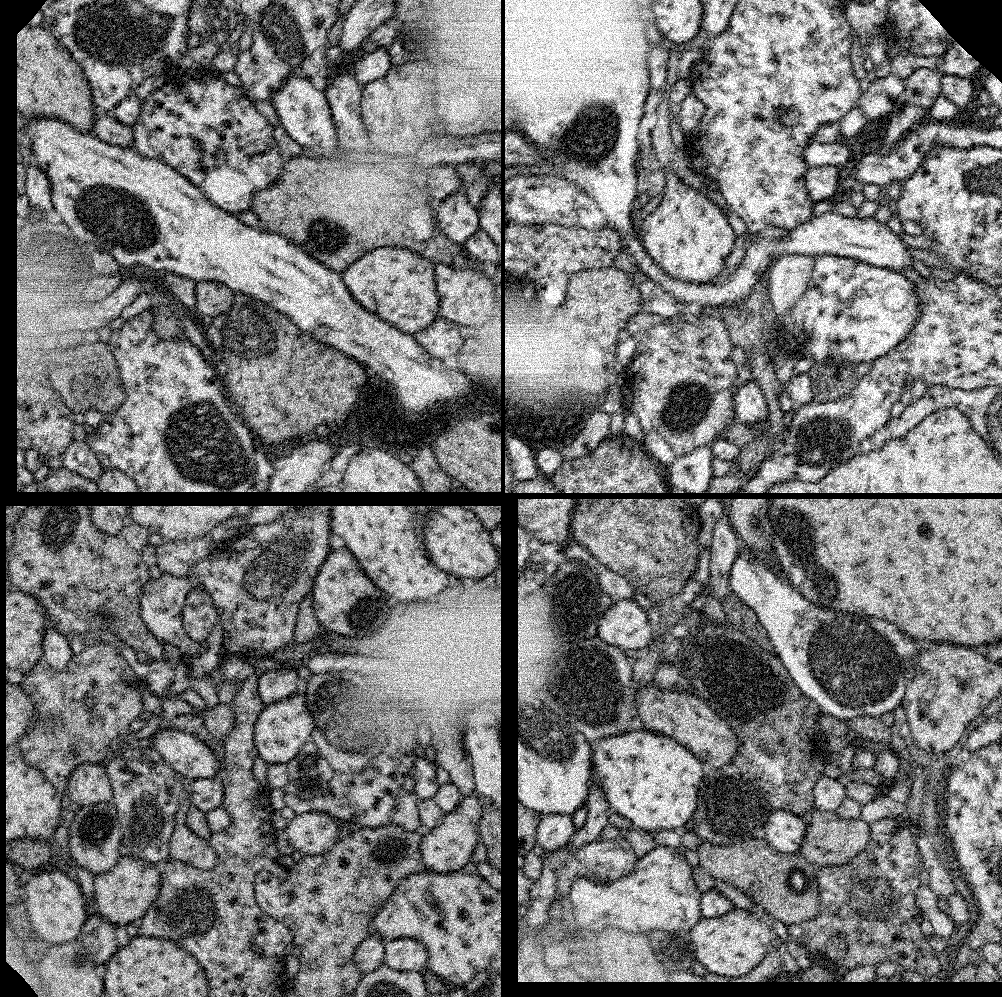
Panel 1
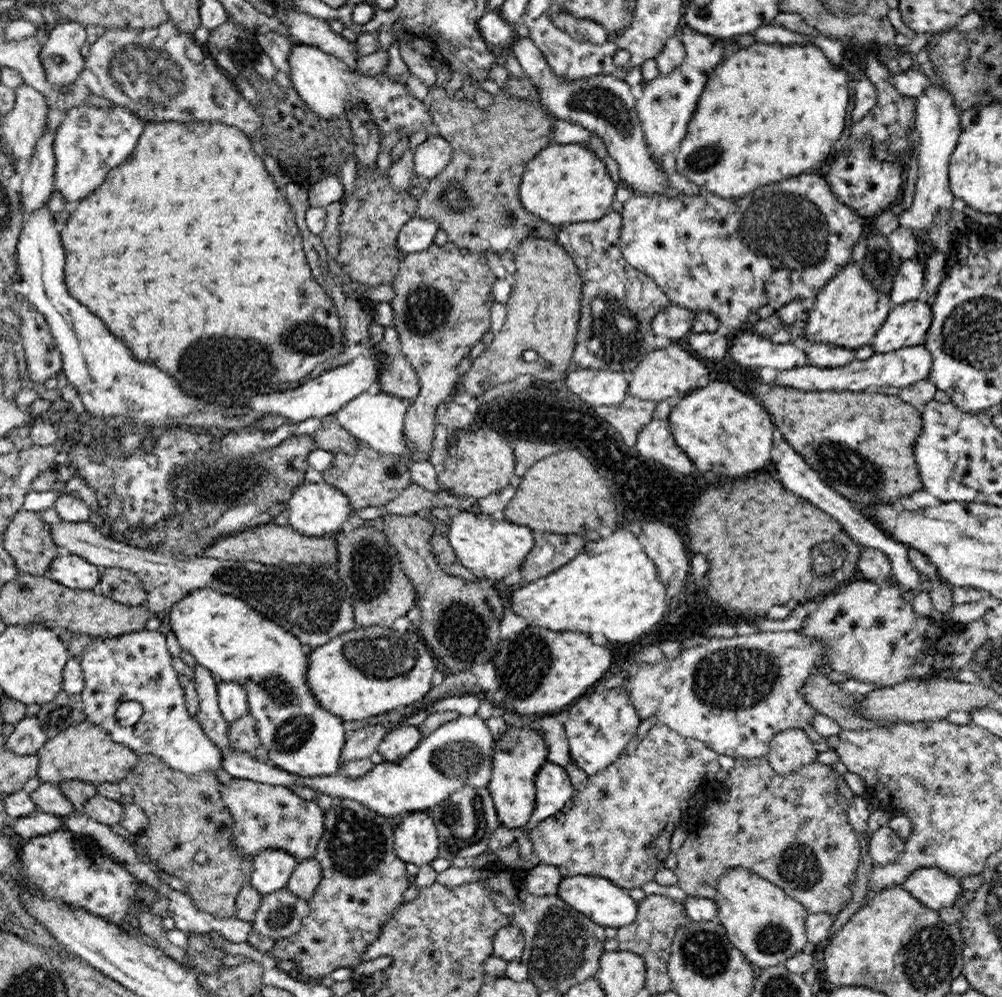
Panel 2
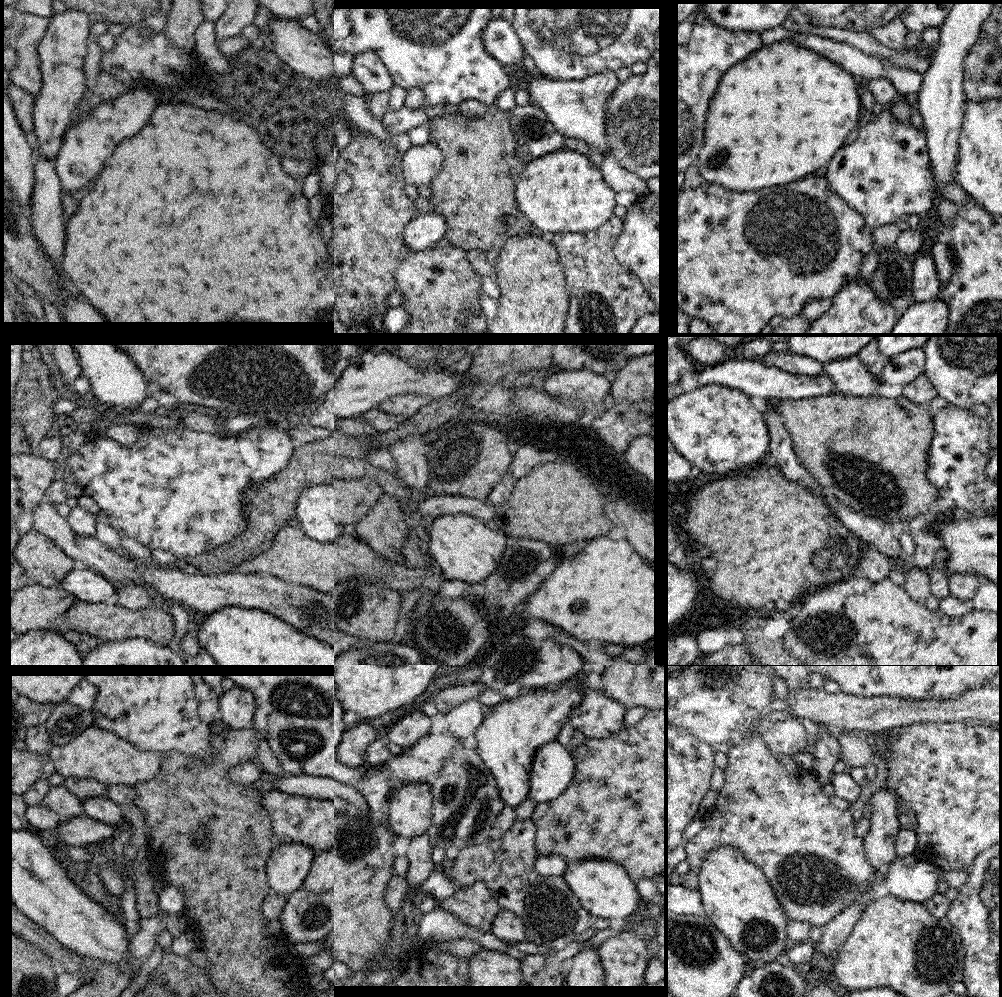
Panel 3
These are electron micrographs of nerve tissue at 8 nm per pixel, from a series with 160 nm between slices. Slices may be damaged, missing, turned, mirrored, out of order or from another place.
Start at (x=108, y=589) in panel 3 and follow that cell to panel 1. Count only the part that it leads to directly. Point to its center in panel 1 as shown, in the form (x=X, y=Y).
(x=784, y=831)

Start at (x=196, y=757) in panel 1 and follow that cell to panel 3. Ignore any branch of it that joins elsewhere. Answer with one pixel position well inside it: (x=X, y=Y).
(x=604, y=888)

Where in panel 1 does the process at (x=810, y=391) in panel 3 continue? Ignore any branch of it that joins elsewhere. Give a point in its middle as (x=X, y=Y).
(x=305, y=116)

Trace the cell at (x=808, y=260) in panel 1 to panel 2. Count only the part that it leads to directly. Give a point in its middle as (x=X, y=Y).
(x=434, y=155)

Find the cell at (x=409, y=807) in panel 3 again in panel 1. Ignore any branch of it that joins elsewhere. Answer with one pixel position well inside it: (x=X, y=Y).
(x=314, y=833)

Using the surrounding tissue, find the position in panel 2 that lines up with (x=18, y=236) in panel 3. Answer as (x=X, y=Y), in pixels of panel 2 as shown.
(x=15, y=247)

